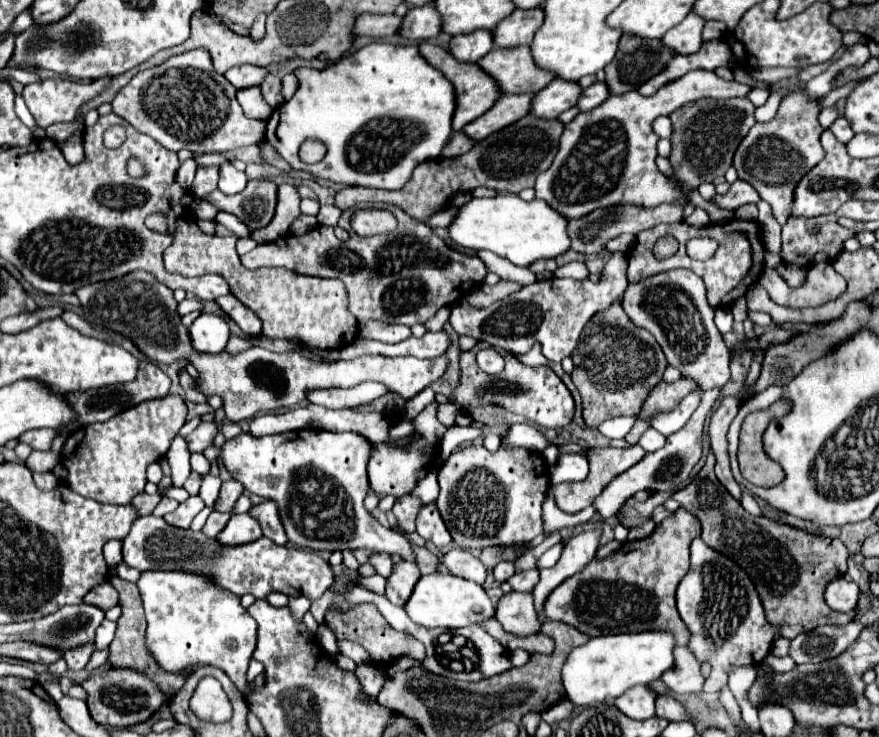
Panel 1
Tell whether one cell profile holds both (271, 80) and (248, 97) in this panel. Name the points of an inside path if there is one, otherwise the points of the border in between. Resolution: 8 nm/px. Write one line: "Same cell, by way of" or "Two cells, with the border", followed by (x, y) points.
Two cells, with the border (260, 85), (262, 95), (264, 96), (264, 99), (266, 100), (267, 104), (269, 104), (271, 108), (275, 109)

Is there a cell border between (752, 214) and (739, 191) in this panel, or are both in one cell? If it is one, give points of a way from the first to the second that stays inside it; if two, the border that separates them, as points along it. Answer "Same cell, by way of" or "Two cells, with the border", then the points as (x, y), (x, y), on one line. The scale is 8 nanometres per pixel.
Two cells, with the border (734, 211), (736, 211), (738, 208), (746, 204), (758, 205)

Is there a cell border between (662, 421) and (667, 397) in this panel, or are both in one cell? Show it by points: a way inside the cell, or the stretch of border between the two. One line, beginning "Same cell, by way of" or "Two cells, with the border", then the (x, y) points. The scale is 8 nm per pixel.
Two cells, with the border (650, 428), (650, 416), (653, 416), (656, 412), (670, 411), (676, 408), (683, 399), (686, 399), (686, 396), (701, 391)

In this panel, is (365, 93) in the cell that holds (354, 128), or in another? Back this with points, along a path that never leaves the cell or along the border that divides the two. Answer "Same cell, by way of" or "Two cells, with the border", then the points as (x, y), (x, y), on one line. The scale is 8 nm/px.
Same cell, by way of (354, 107)

